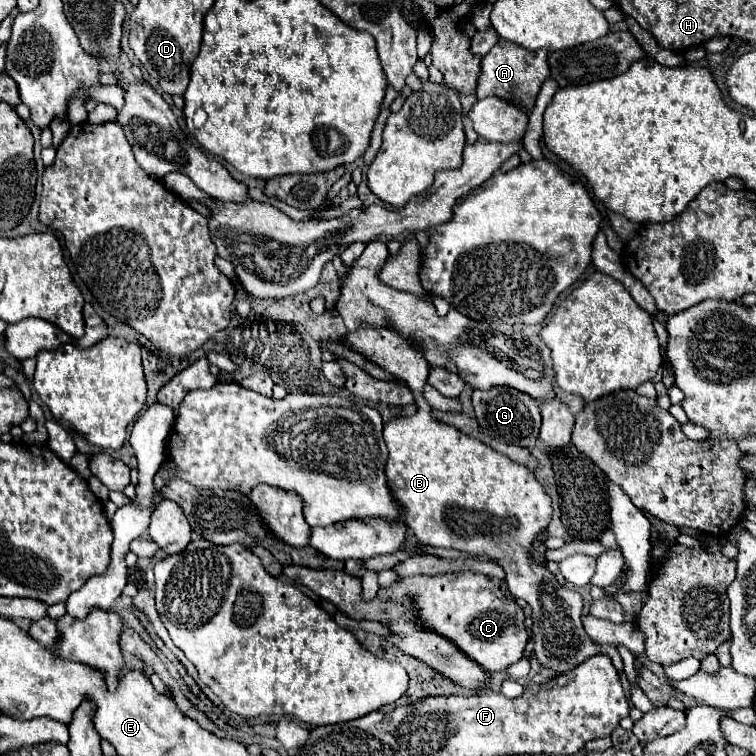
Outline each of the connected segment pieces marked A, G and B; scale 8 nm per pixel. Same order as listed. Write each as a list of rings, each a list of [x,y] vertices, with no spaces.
[[[498,38],[496,46],[482,58],[482,74],[478,76],[478,84],[476,84],[476,100],[488,98],[488,96],[500,96],[514,104],[532,108],[542,82],[550,76],[546,58],[548,58],[546,50],[530,52],[514,42]]]
[[[494,386],[490,390],[474,390],[472,404],[476,410],[476,420],[484,434],[496,438],[500,442],[516,444],[516,446],[536,446],[540,432],[540,406],[528,394],[508,388]]]
[[[360,328],[354,332],[346,332],[344,336],[338,336],[338,342],[342,342],[346,348],[350,348],[358,354],[364,354],[368,360],[372,360],[380,368],[388,370],[390,374],[400,376],[404,382],[408,382],[408,386],[418,402],[418,412],[414,416],[396,418],[384,426],[384,442],[390,452],[388,462],[386,462],[386,480],[390,484],[392,496],[396,498],[396,504],[402,506],[400,520],[412,530],[412,534],[418,538],[418,542],[428,544],[428,546],[438,546],[438,548],[450,548],[450,550],[458,550],[458,552],[474,554],[474,556],[482,554],[482,556],[488,556],[498,566],[502,566],[502,570],[506,572],[508,590],[516,598],[524,598],[534,610],[532,612],[532,618],[534,618],[532,630],[536,634],[534,654],[536,654],[538,662],[544,664],[546,668],[554,668],[558,674],[564,674],[564,672],[576,668],[578,664],[582,664],[586,658],[590,658],[598,652],[604,652],[612,658],[618,673],[623,673],[624,664],[622,664],[618,650],[614,646],[594,644],[590,640],[590,636],[584,632],[582,620],[580,620],[580,614],[584,608],[582,596],[578,592],[558,584],[554,574],[550,574],[544,566],[540,566],[532,560],[532,544],[538,538],[538,534],[544,532],[552,520],[550,496],[544,492],[542,484],[534,478],[534,474],[526,466],[488,448],[480,440],[470,438],[470,436],[462,434],[460,430],[456,430],[454,426],[440,422],[432,414],[432,410],[426,404],[424,392],[422,392],[424,384],[428,382],[430,364],[426,358],[422,358],[424,354],[418,352],[402,334],[398,336],[394,330],[386,330],[386,328],[374,328],[374,330]]]

